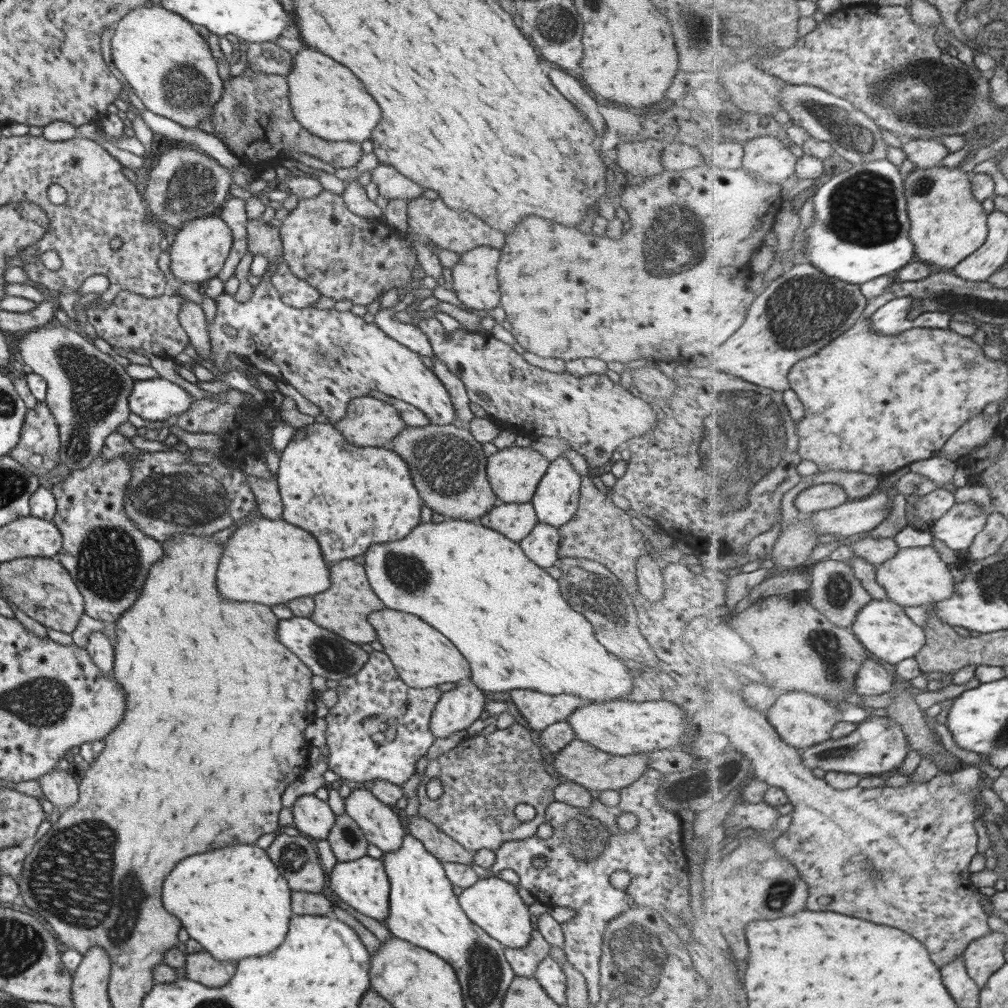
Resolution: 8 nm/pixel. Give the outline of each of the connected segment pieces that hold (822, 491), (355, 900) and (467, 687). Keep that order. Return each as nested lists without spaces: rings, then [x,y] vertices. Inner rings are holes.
[[[835,483],[811,485],[797,495],[795,506],[802,515],[840,507],[849,501],[848,492]]]
[[[363,855],[357,860],[336,862],[326,880],[331,892],[349,908],[379,922],[387,918],[389,883],[380,859]]]
[[[465,680],[451,684],[449,687],[443,687],[443,693],[439,695],[433,711],[429,719],[429,733],[433,738],[443,738],[457,732],[457,730],[467,730],[469,725],[479,719],[479,714],[482,712],[485,693],[477,686],[473,685],[470,680]]]

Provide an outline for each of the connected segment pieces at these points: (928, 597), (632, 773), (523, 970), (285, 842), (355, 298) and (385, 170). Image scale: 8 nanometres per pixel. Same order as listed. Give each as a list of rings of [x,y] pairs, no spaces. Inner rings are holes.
[[[932,545],[926,547],[901,548],[895,557],[877,566],[877,579],[889,599],[901,607],[927,606],[949,600],[956,592],[956,582],[949,563],[943,562]]]
[[[573,739],[557,753],[551,756],[551,768],[559,774],[562,781],[567,780],[581,785],[590,790],[607,790],[629,786],[637,777],[647,769],[647,753],[635,755],[611,756],[606,752],[598,751],[597,748],[579,739]]]
[[[533,929],[529,936],[529,942],[524,947],[504,947],[503,954],[514,976],[531,977],[535,972],[537,963],[548,956],[549,947],[537,929]]]
[[[280,830],[267,848],[269,860],[275,864],[277,872],[287,880],[291,892],[322,893],[324,887],[324,872],[320,866],[318,854],[314,848],[313,841],[307,836],[299,834],[297,836],[287,836]]]
[[[321,189],[319,195],[307,199],[298,199],[293,210],[281,220],[278,227],[282,258],[289,270],[297,278],[302,278],[309,286],[313,286],[321,296],[331,300],[349,300],[351,304],[365,306],[371,304],[386,290],[403,290],[409,292],[412,288],[419,289],[421,279],[411,279],[413,268],[417,264],[414,249],[403,240],[400,232],[389,227],[378,218],[368,219],[353,214],[345,206],[342,197],[333,192]]]
[[[378,164],[371,172],[370,180],[377,186],[378,194],[391,199],[414,199],[419,197],[423,188],[411,181],[409,177],[401,175],[395,168]]]

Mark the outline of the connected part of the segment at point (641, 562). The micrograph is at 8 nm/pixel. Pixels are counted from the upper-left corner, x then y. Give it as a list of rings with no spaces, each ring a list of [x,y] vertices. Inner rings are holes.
[[[648,554],[639,556],[635,564],[637,592],[644,600],[657,603],[661,600],[661,594],[665,591],[663,587],[663,576],[660,565]]]

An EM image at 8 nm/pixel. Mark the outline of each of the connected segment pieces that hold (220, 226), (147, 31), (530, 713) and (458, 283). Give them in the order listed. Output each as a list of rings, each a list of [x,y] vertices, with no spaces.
[[[206,215],[183,224],[171,233],[173,242],[169,245],[169,273],[181,282],[197,282],[201,285],[215,277],[231,247],[231,232],[220,216]]]
[[[160,4],[135,7],[113,26],[110,45],[111,60],[115,68],[127,80],[127,84],[147,111],[187,129],[197,129],[200,122],[210,122],[210,111],[224,94],[226,85],[217,74],[217,65],[205,38],[197,33],[194,25],[189,24],[177,13],[165,10]]]
[[[525,689],[509,691],[509,700],[534,732],[565,721],[573,710],[582,705],[581,699],[571,694],[551,696]]]
[[[475,247],[459,255],[459,260],[450,268],[452,291],[467,308],[487,311],[498,306],[497,263],[500,254],[500,249]]]

